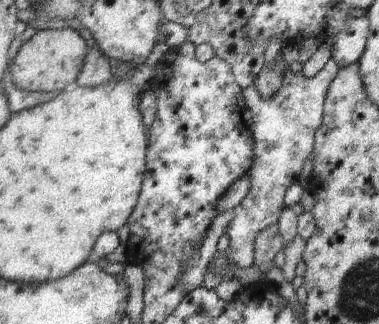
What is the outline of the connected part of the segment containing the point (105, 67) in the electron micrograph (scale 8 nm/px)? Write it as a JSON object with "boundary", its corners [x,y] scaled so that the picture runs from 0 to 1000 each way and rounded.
{"boundary":[[[230,145],[222,198],[216,198],[216,216],[201,241],[198,262],[253,272],[253,265],[280,259],[290,241],[301,238],[285,191],[288,179],[266,164],[259,148]]]}

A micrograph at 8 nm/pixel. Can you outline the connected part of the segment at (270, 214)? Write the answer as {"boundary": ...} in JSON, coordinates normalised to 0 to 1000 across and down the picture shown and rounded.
{"boundary":[[[868,182],[858,204],[828,235],[805,238],[789,231],[786,253],[749,259],[718,302],[691,302],[670,262],[641,272],[639,296],[665,349],[668,429],[670,429],[670,491],[662,509],[660,543],[665,552],[662,586],[652,596],[639,623],[617,639],[617,679],[607,691],[596,722],[604,728],[604,759],[594,775],[607,815],[620,815],[628,827],[668,821],[673,790],[673,741],[691,710],[710,698],[723,698],[736,685],[749,636],[749,602],[755,590],[786,559],[802,506],[818,475],[826,475],[834,401],[844,395],[852,370],[852,321],[871,256],[887,241],[894,210],[881,185]]]}

